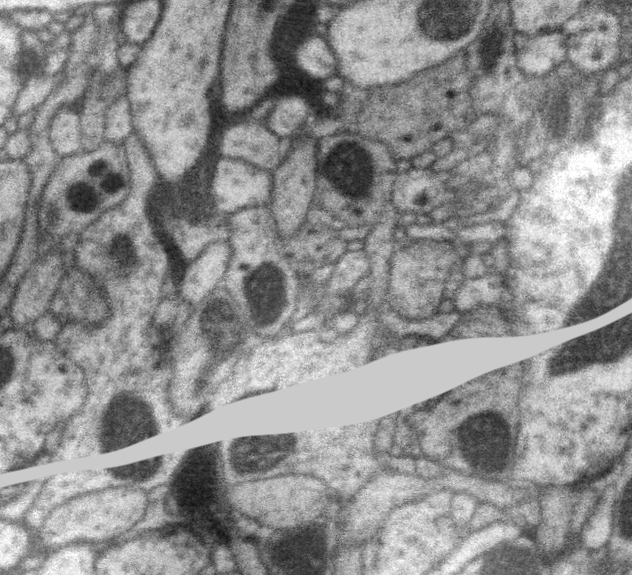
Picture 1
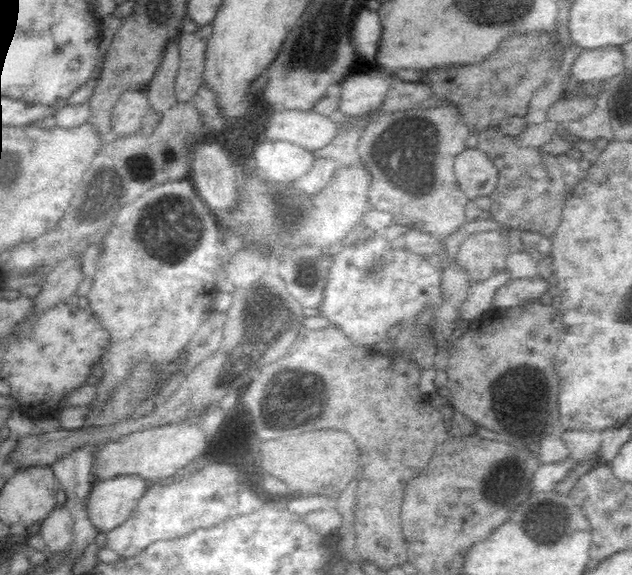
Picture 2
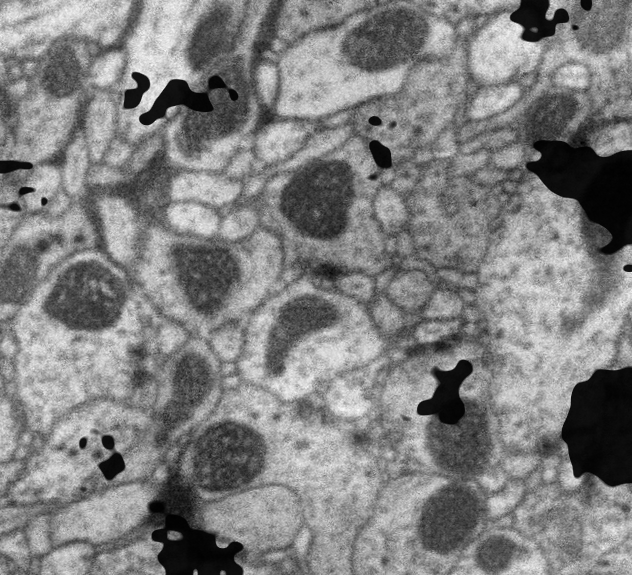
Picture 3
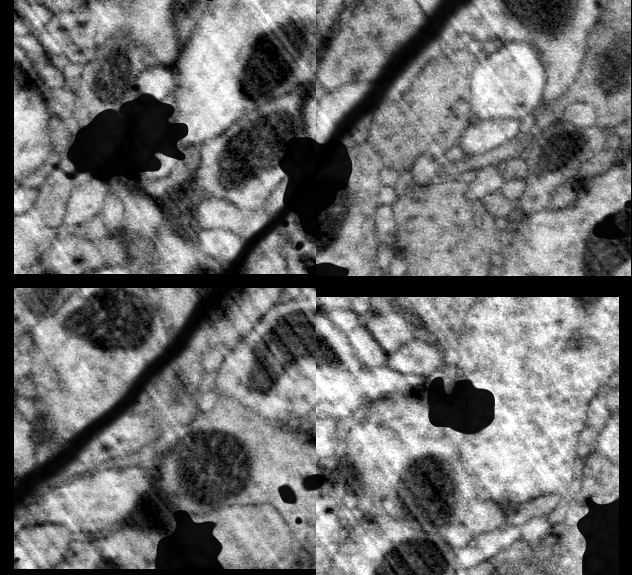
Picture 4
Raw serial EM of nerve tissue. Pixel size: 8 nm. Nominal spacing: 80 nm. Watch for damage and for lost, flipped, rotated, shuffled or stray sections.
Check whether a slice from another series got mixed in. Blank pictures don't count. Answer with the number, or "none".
none

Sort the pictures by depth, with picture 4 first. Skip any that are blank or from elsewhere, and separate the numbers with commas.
4, 3, 2, 1

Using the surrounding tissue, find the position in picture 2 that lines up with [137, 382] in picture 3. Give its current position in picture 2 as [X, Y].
[206, 319]

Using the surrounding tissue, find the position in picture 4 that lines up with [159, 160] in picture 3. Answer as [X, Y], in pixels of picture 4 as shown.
[201, 183]

